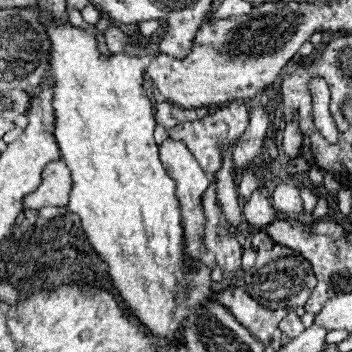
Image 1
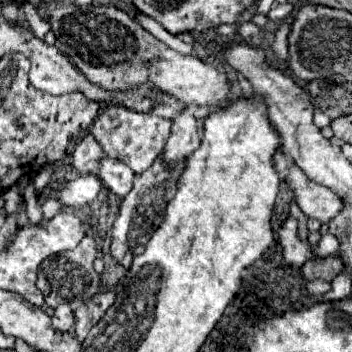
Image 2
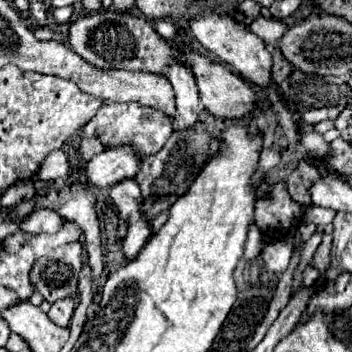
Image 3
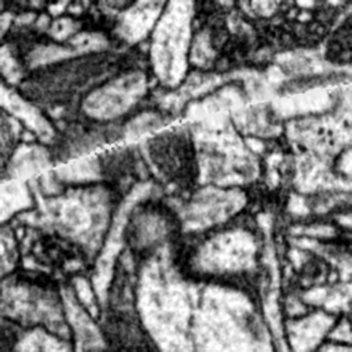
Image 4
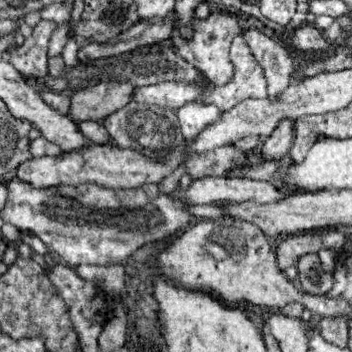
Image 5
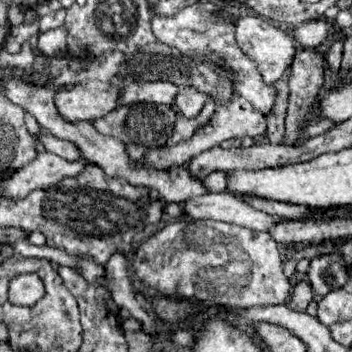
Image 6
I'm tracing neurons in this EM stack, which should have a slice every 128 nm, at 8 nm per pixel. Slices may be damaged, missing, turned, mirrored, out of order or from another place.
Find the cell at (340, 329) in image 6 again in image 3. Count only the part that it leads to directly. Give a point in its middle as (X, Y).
(15, 346)

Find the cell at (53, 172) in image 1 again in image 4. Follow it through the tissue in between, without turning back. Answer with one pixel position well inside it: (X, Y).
(0, 205)

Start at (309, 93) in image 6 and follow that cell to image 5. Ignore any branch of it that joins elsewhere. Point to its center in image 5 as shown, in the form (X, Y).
(274, 149)

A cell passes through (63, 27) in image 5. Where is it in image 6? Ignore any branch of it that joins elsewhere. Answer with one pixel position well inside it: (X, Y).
(54, 42)

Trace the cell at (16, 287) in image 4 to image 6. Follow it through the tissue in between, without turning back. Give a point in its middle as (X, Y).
(52, 328)

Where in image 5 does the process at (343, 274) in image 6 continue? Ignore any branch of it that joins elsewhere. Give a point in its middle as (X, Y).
(312, 279)

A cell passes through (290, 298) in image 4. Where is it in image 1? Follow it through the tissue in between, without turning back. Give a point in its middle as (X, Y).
(291, 327)

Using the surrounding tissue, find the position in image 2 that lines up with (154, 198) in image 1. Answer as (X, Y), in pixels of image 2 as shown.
(201, 197)

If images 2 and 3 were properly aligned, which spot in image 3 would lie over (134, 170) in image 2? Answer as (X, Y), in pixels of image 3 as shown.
(134, 167)

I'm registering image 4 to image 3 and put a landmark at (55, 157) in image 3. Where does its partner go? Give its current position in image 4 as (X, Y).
(296, 159)

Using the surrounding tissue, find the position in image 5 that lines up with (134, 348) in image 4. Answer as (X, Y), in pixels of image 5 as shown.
(136, 346)

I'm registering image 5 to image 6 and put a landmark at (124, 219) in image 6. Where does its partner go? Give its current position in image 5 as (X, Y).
(122, 224)

